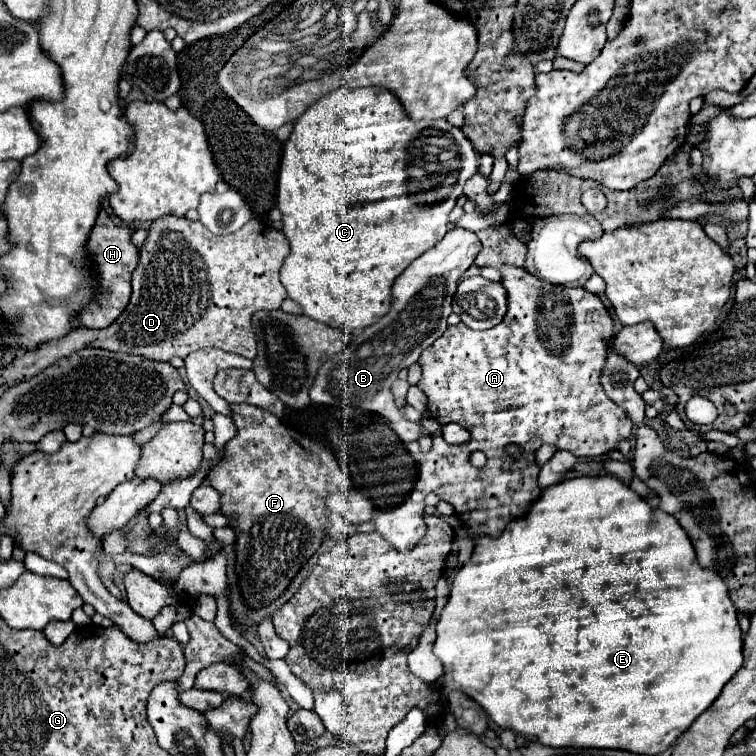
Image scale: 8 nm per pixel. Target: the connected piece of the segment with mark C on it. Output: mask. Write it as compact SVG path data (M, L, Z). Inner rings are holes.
M338 87L336 91L324 95L322 99L318 99L316 103L312 103L294 123L294 129L288 137L288 141L284 143L284 155L282 155L282 165L280 165L277 183L276 205L282 211L282 231L290 241L290 255L286 257L282 269L280 269L280 281L284 285L284 289L288 291L288 297L298 303L302 307L302 313L322 321L326 325L338 327L346 333L352 333L356 329L364 329L368 325L372 325L376 319L380 319L386 311L388 305L392 301L392 283L394 279L414 261L418 259L422 253L426 253L428 249L432 249L448 231L448 215L456 205L458 195L462 195L462 187L468 181L468 177L472 177L476 173L478 163L470 163L474 159L474 147L470 147L470 141L460 133L460 129L452 127L446 119L436 119L436 121L414 121L410 115L406 115L402 103L398 103L398 97L392 95L392 91L384 89L384 87L362 87L362 89L346 89L346 87ZM424 127L436 127L436 131L444 131L454 135L454 141L460 143L460 179L456 179L454 173L454 185L436 185L436 179L430 181L430 175L442 175L442 171L436 171L436 165L430 163L430 167L418 167L418 155L416 149L412 147L412 139L416 139L416 135L420 135L420 131L424 131ZM444 189L448 189L446 199L442 199Z

